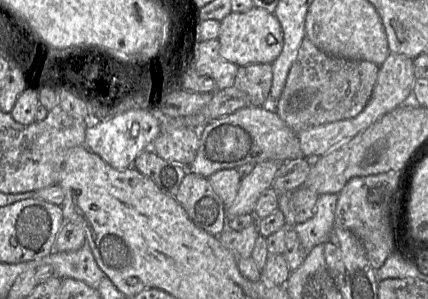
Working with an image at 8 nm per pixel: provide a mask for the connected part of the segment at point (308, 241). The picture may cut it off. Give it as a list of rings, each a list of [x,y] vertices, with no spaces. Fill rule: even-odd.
[[[338,194],[318,196],[314,215],[307,221],[295,224],[292,228],[299,236],[303,251],[308,254],[316,245],[327,240],[334,228],[335,209]]]

